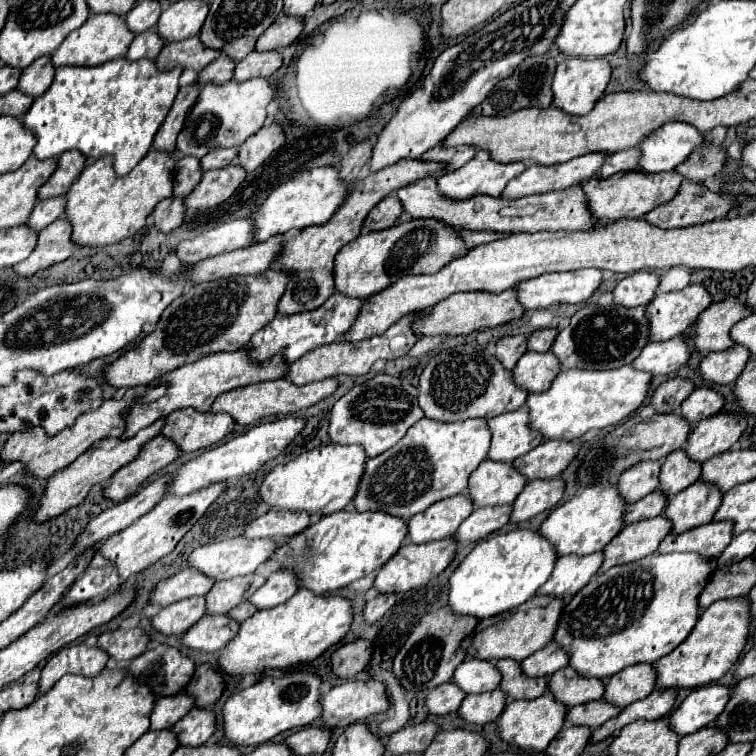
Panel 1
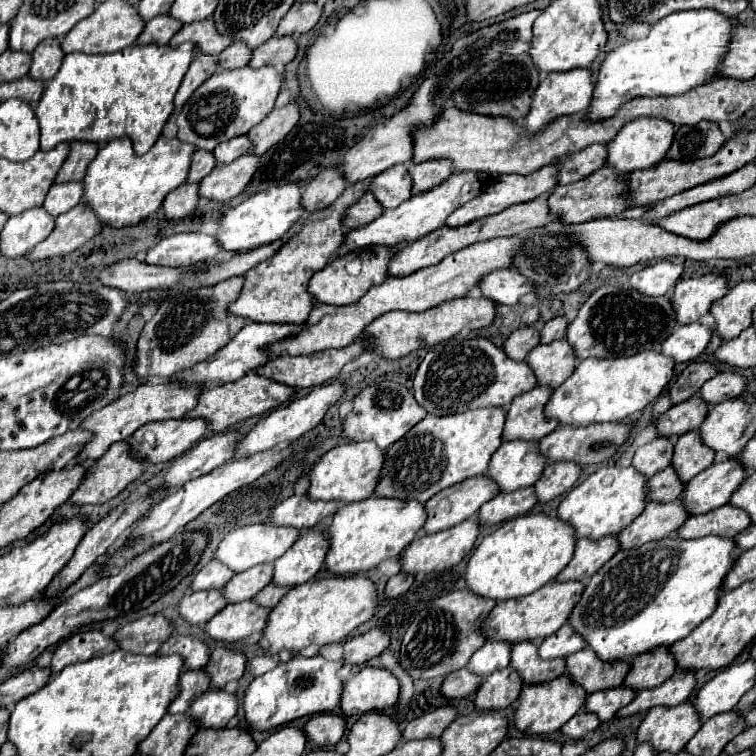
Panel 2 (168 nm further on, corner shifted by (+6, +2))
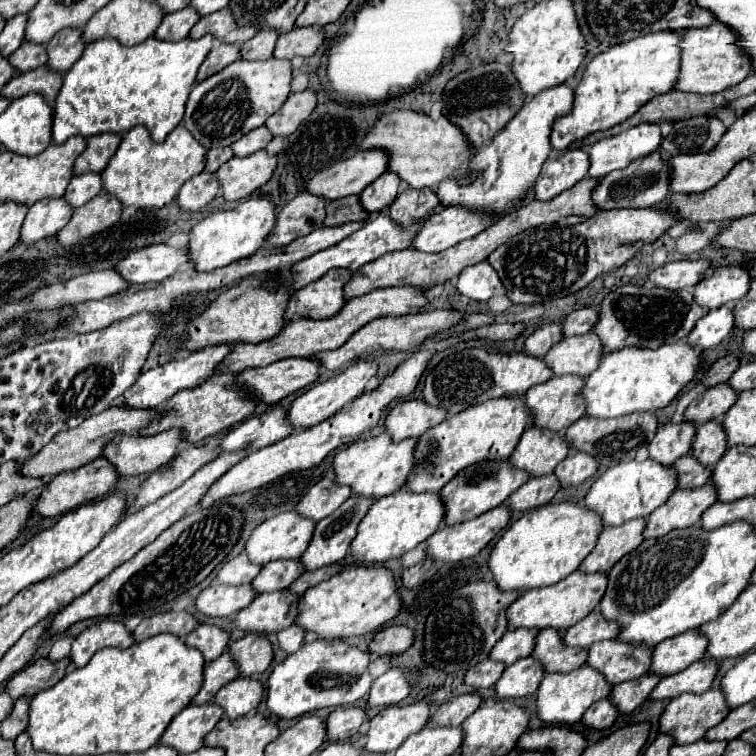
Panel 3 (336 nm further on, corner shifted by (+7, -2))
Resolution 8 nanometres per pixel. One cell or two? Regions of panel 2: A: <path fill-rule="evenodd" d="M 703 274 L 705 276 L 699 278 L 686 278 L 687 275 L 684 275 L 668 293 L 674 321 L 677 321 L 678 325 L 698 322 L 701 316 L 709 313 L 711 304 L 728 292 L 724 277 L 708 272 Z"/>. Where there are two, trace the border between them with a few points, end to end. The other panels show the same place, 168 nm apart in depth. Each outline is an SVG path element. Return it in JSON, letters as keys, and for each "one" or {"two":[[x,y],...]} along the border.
{"A":"one"}

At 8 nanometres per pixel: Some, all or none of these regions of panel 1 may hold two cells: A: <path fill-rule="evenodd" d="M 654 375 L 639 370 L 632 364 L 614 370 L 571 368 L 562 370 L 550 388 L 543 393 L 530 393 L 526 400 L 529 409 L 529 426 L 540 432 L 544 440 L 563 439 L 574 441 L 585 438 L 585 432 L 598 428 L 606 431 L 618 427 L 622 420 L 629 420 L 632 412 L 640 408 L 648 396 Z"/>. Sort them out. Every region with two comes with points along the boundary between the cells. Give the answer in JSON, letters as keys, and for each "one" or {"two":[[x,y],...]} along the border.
{"A":"one"}

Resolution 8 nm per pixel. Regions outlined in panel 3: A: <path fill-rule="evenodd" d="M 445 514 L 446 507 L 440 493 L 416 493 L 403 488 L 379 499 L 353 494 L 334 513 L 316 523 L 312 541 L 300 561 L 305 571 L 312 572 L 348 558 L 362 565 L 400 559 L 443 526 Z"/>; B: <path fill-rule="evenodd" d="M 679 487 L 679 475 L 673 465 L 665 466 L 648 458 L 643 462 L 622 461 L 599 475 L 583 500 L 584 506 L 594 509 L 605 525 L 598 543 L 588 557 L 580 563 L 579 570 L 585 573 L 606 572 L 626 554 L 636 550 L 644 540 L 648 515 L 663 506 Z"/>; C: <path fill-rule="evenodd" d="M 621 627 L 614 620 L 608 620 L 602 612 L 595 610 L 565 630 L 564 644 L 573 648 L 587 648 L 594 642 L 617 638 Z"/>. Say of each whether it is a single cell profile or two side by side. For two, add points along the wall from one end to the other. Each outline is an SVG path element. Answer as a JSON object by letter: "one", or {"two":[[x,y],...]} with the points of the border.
{"A":{"two":[[376,499],[359,521],[355,536],[348,544],[349,557]]},"B":{"two":[[646,518],[635,517],[619,525],[605,527]]},"C":"one"}

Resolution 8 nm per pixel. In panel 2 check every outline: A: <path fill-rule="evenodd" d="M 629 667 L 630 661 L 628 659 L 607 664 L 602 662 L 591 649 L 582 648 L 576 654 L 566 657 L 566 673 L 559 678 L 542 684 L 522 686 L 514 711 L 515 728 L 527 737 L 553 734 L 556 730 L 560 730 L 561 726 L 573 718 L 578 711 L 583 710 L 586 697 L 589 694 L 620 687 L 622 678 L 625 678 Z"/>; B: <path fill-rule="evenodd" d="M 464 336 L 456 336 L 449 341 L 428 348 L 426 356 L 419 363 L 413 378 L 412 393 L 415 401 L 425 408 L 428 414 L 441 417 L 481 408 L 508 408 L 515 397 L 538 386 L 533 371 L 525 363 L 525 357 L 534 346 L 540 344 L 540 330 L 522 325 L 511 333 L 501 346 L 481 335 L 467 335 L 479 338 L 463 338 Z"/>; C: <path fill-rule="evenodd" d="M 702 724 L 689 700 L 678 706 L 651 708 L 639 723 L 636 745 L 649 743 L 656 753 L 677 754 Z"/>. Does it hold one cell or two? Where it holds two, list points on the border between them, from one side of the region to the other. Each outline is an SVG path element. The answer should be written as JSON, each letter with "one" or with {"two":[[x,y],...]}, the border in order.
{"A":{"two":[[566,673],[569,680],[587,695]]},"B":{"two":[[501,346],[504,353],[511,359],[524,361]]},"C":"one"}

